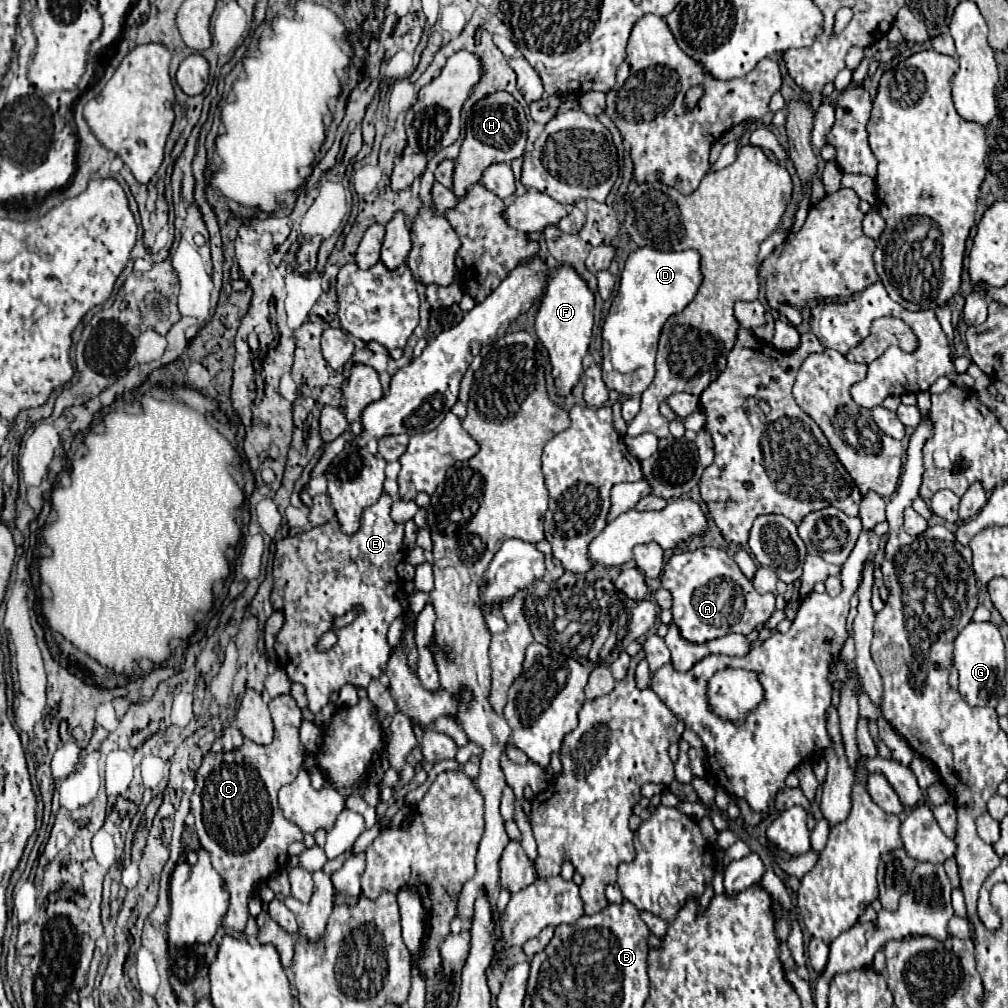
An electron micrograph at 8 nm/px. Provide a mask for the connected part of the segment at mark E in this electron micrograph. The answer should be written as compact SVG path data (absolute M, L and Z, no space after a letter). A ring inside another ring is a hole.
M383 493L375 505L363 511L361 527L353 535L343 533L335 523L325 523L275 543L275 557L273 557L273 571L271 571L273 573L271 603L273 603L273 611L281 611L285 617L283 627L275 637L277 661L279 661L279 667L287 671L291 681L297 681L305 687L309 709L313 713L319 713L329 703L329 695L339 693L339 689L345 683L351 683L355 687L367 687L369 681L373 677L379 677L387 667L387 661L391 655L391 647L387 643L387 629L393 619L403 615L397 601L397 589L401 583L395 567L405 559L403 525L391 519L389 515L391 503L393 503L391 495ZM355 605L361 605L363 613L351 625L337 631L337 643L329 651L319 651L317 641L321 639L323 633L331 629L331 621L337 615L345 615Z

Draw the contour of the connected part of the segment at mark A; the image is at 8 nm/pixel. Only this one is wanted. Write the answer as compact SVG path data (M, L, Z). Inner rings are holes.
M713 547L675 551L663 569L661 583L673 595L673 621L691 643L705 643L727 633L747 635L775 611L775 593L759 595L737 563Z

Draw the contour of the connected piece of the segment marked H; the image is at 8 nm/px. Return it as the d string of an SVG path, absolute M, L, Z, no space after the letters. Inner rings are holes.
M495 91L493 95L485 95L485 99L479 99L465 121L465 139L453 169L453 193L457 197L463 197L469 185L479 183L483 171L489 165L509 163L511 159L521 157L525 151L525 141L527 117L523 105L513 95L509 95L507 91Z

